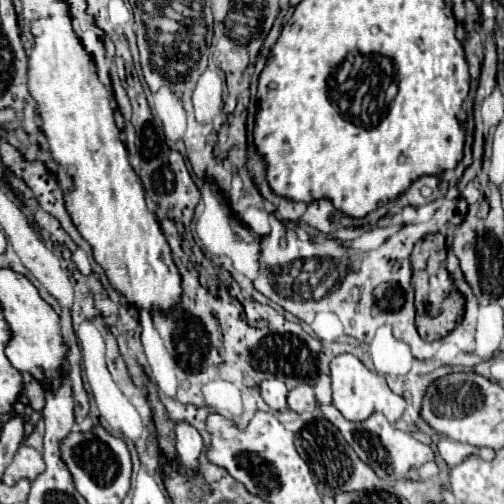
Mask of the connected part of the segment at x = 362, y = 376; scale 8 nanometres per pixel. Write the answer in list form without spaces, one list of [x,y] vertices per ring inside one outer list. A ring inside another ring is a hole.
[[[339,354],[331,360],[331,382],[333,382],[333,404],[347,420],[361,422],[369,418],[373,412],[381,412],[393,424],[401,418],[405,410],[405,400],[391,392],[385,378],[367,370],[365,364],[353,354]]]

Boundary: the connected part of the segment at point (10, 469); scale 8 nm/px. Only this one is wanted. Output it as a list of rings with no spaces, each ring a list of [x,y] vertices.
[[[21,444],[19,450],[15,452],[13,462],[7,466],[7,470],[3,474],[3,482],[15,484],[21,478],[35,480],[43,470],[45,470],[45,462],[43,462],[41,454],[35,448]]]

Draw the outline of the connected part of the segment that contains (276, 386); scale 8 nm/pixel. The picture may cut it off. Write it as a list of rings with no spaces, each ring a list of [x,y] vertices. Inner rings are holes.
[[[275,378],[261,382],[261,396],[263,396],[263,400],[269,404],[271,410],[283,412],[283,410],[287,408],[287,402],[285,402],[287,392],[289,392],[287,386],[285,386],[283,382],[275,380]]]

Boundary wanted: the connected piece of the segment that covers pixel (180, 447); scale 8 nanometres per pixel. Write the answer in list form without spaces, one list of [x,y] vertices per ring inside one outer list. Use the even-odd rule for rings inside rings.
[[[175,422],[175,436],[177,436],[177,452],[181,462],[187,468],[193,468],[195,472],[199,472],[197,458],[203,450],[203,440],[199,432],[189,422]]]

